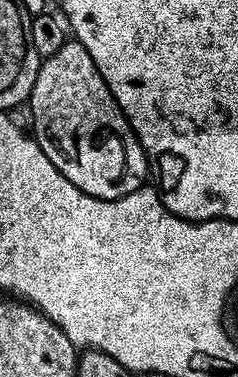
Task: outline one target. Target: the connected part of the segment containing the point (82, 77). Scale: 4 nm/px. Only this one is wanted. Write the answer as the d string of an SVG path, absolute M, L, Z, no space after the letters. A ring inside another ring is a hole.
M68 38L57 53L38 64L37 81L31 90L29 108L31 107L31 123L35 126L33 137L41 145L45 157L57 165L77 189L89 193L98 199L120 199L144 186L149 179L149 164L139 138L133 133L123 110L117 105L109 85L97 73L97 65L93 65L93 57L89 57L89 49L81 45L79 40Z

